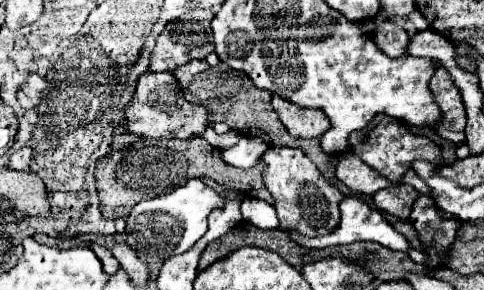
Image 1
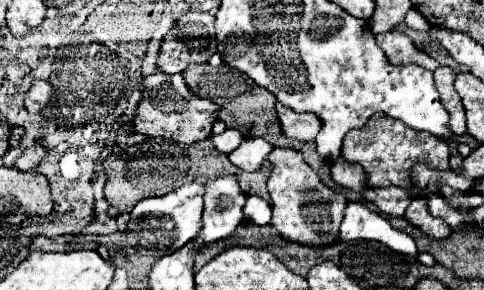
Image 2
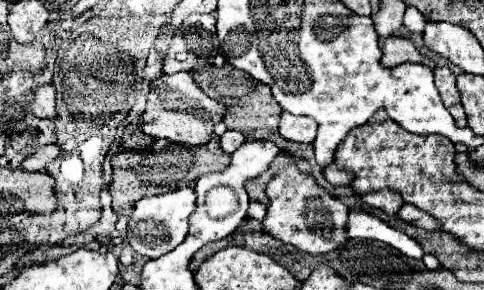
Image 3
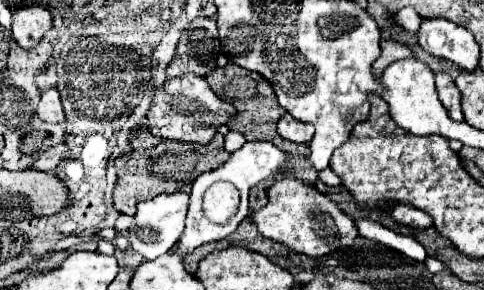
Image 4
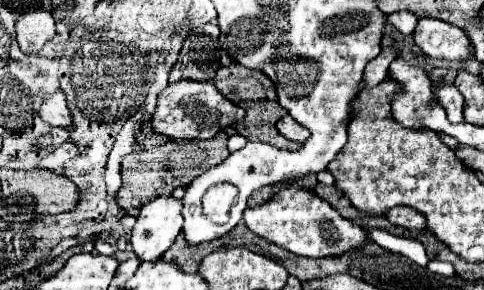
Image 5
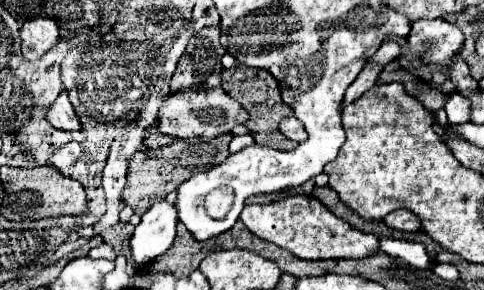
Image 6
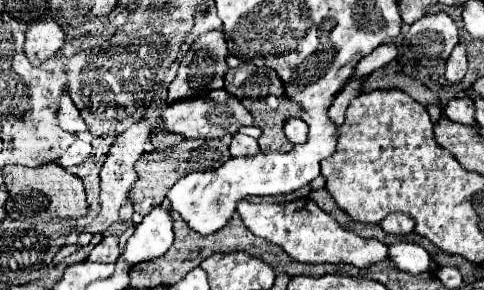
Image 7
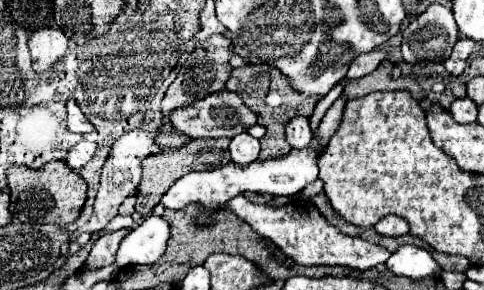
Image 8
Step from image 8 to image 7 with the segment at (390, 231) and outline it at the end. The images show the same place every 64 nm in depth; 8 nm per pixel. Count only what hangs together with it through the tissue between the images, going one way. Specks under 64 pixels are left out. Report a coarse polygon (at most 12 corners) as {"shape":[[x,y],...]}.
{"shape":[[402,212],[380,222],[390,234],[414,232],[416,222]]}

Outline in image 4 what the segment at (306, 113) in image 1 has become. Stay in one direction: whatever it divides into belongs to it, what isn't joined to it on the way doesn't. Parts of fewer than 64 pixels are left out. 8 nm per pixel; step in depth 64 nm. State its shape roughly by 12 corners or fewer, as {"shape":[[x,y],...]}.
{"shape":[[290,114],[278,122],[278,132],[290,142],[308,144],[314,126]]}

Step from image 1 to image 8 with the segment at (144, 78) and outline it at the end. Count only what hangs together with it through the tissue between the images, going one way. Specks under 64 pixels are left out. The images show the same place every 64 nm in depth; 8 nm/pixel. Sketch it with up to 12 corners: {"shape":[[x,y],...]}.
{"shape":[[220,90],[172,110],[190,138],[234,138],[256,124],[240,96]]}

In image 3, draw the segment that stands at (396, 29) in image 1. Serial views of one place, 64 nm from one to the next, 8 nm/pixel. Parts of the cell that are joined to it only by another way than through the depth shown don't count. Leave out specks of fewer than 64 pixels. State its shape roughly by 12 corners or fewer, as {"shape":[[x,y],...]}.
{"shape":[[400,36],[380,40],[382,64],[424,64],[434,60],[422,56],[412,40]]}

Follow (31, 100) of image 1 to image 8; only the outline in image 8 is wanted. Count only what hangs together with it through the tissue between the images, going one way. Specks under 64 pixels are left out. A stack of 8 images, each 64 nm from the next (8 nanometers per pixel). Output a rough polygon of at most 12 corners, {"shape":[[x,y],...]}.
{"shape":[[74,98],[66,100],[68,130],[92,132],[92,124],[82,114]]}

